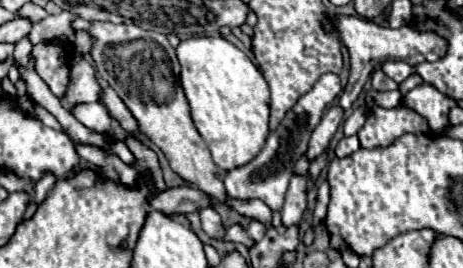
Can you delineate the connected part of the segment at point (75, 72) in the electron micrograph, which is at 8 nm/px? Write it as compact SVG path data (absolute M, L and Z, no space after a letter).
M81 57L79 63L71 65L71 81L67 87L65 97L61 99L61 105L69 111L77 103L89 103L99 99L99 83L95 77L95 67L89 59Z

